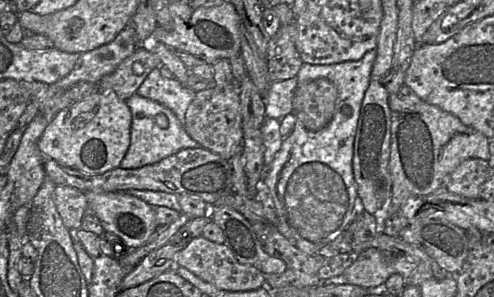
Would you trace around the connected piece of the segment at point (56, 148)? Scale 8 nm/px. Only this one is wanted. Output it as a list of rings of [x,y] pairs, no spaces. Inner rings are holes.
[[[101,90],[58,112],[38,141],[45,158],[90,175],[118,168],[131,137],[132,115],[125,100],[114,92]]]

